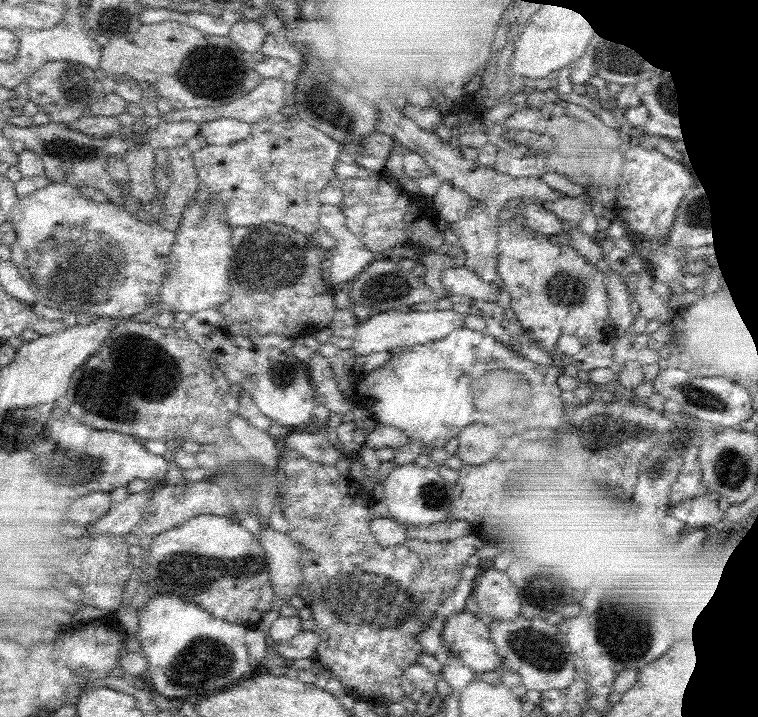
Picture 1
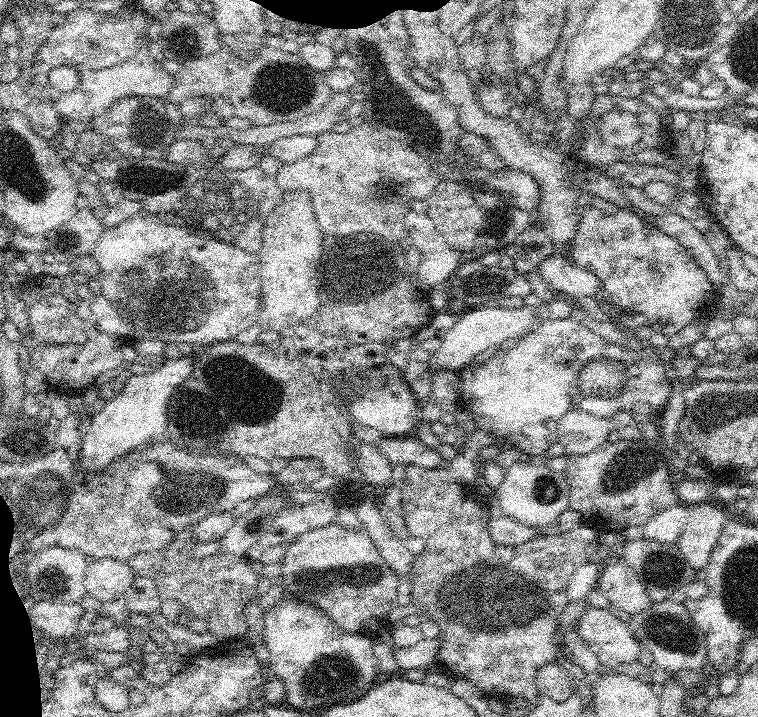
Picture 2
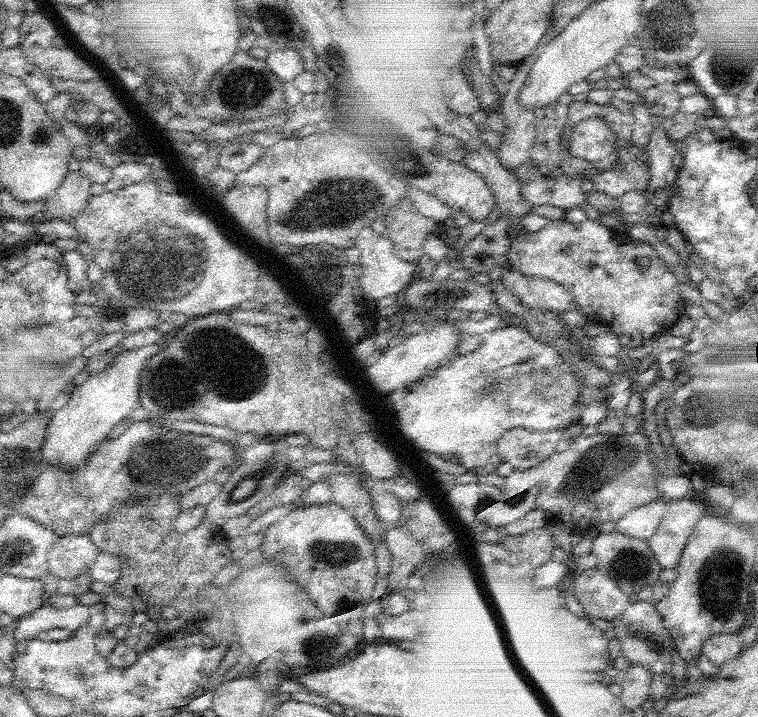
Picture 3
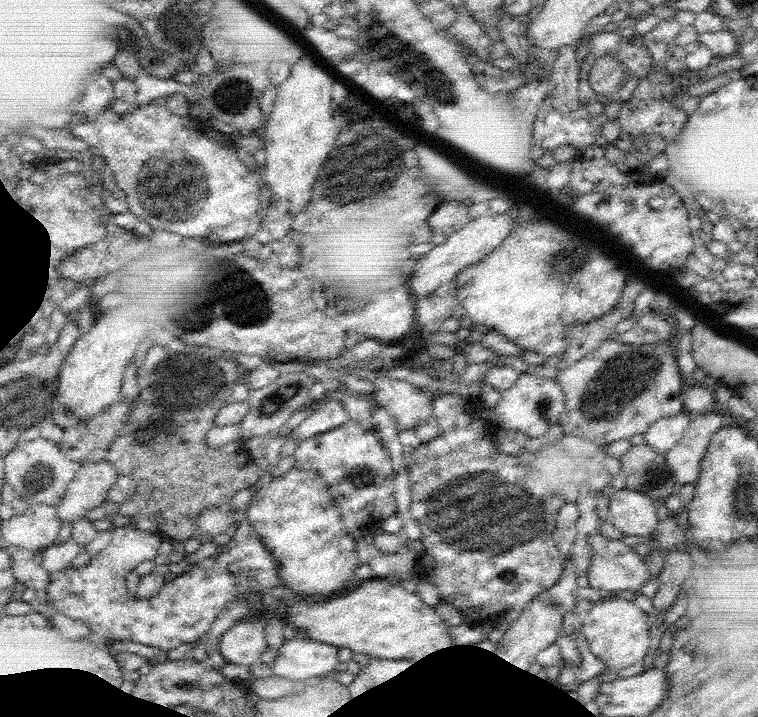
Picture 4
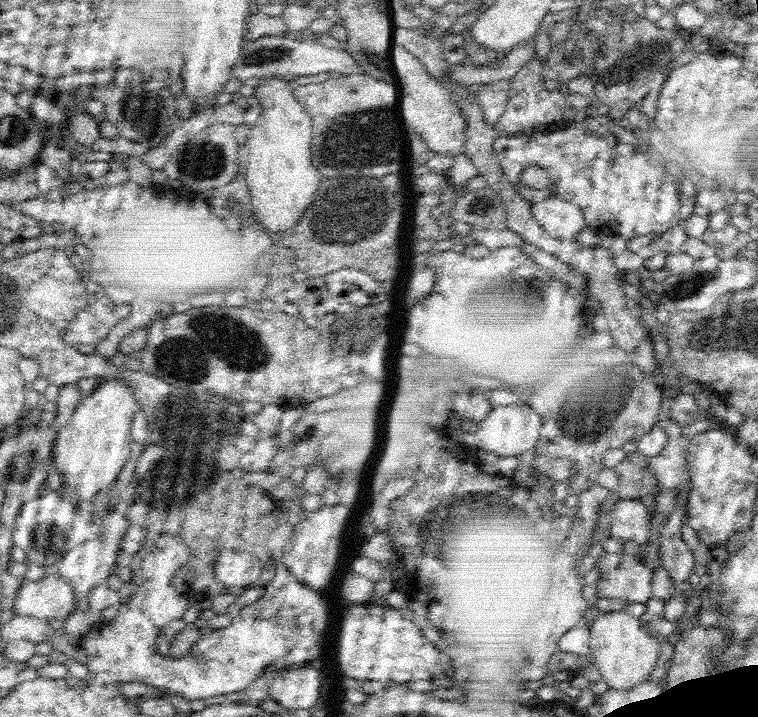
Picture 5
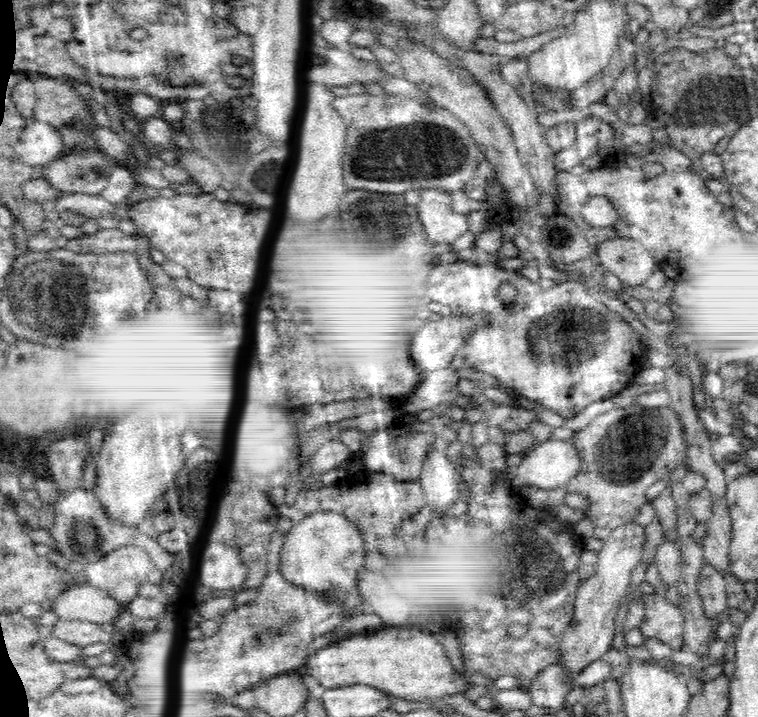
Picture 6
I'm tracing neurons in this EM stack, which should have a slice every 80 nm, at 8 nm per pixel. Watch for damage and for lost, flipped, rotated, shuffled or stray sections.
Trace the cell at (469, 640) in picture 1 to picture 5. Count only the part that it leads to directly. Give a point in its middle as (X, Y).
(622, 577)

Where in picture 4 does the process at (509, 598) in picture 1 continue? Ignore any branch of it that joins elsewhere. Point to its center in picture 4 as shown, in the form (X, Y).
(633, 514)

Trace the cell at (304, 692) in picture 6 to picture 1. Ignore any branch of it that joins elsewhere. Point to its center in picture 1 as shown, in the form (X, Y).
(107, 712)

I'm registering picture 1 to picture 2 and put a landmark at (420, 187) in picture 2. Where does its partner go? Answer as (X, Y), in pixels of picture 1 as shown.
(341, 187)

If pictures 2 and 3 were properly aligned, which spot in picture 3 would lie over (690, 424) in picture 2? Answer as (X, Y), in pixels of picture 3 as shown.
(673, 415)

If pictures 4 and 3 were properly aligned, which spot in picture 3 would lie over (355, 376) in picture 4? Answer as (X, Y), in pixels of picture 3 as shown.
(345, 452)

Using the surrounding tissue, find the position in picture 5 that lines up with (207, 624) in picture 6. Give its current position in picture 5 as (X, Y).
(224, 625)

